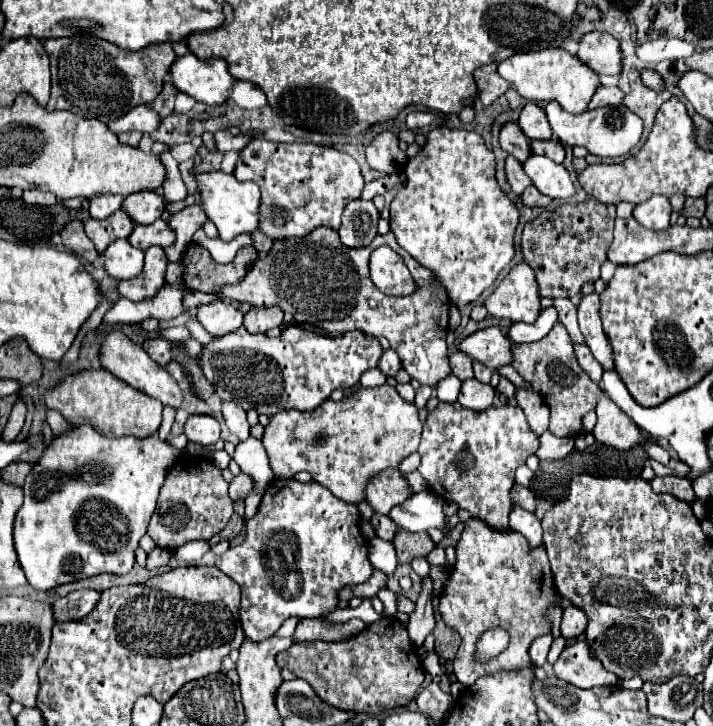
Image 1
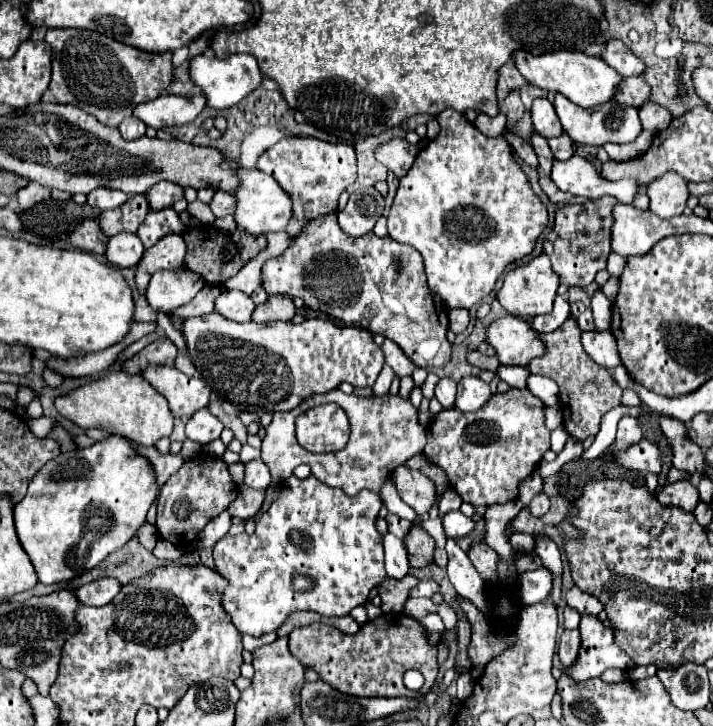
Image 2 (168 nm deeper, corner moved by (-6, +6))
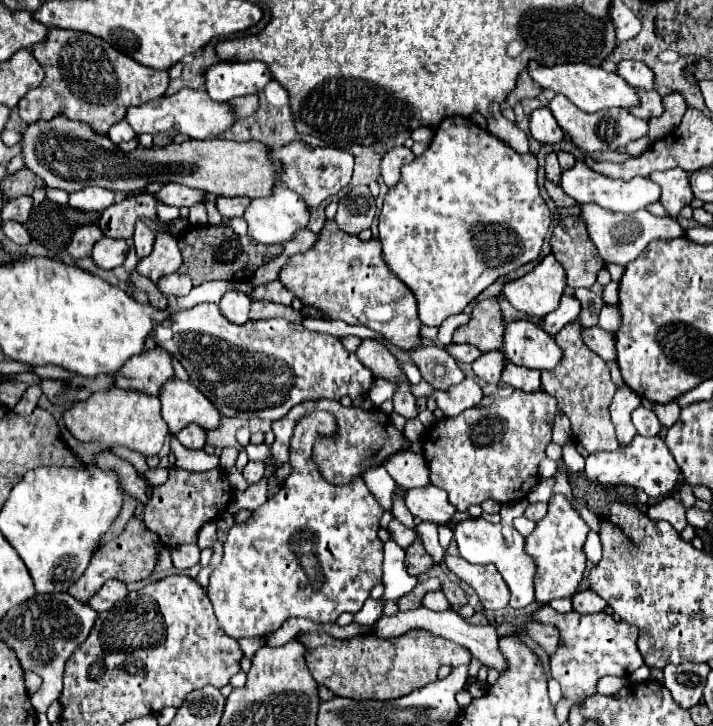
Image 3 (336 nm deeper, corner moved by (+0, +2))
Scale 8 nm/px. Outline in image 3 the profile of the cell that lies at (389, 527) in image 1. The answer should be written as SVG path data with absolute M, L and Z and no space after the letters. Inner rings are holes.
M392 519L392 521L390 521L388 533L390 533L390 537L392 537L400 547L404 547L404 549L410 547L410 545L414 543L414 539L416 539L416 533L414 533L412 529L404 527L398 519Z

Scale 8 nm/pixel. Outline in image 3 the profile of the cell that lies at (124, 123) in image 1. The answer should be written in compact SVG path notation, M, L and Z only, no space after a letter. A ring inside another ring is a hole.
M182 89L176 95L164 95L158 99L152 99L148 103L142 103L138 107L128 109L126 113L126 121L132 125L132 129L142 135L142 133L150 133L150 135L190 135L192 139L206 139L210 133L220 135L222 131L226 131L232 123L232 111L228 103L216 103L208 97L206 91L194 91L194 89Z

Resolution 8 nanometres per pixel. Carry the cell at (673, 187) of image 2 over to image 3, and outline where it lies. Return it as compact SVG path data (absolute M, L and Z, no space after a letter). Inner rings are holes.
M682 169L652 173L650 179L660 185L660 189L662 189L660 203L664 205L664 209L668 211L670 217L678 217L680 209L684 205L690 205L690 201L694 199L690 185L688 185L688 173L684 173Z

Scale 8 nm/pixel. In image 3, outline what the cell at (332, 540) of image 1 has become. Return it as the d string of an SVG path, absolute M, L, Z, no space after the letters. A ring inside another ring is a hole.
M330 411L304 415L296 423L290 441L292 475L274 497L252 513L246 523L234 525L228 533L222 561L210 575L208 597L214 605L218 627L236 641L244 637L266 637L288 617L306 617L316 623L336 623L336 619L346 611L358 613L370 597L370 589L382 579L382 541L376 531L384 511L376 505L372 493L368 493L362 477L348 485L334 487L320 477L312 461L316 439L334 437L336 429L336 417Z

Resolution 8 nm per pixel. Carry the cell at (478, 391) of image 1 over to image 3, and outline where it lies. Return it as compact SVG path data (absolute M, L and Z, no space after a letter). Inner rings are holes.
M464 379L462 383L458 383L450 389L444 389L444 391L434 389L428 381L420 381L418 385L412 385L412 391L416 397L424 397L424 395L434 397L446 417L458 415L458 413L466 411L468 407L476 407L484 397L480 385L474 379Z

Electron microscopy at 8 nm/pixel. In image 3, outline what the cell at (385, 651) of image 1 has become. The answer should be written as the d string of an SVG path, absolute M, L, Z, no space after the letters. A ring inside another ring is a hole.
M412 629L400 637L388 639L368 633L342 641L324 631L300 633L296 639L306 649L304 657L312 677L334 695L350 699L398 699L436 681L436 673L442 665L458 667L470 663L468 649L422 629Z

